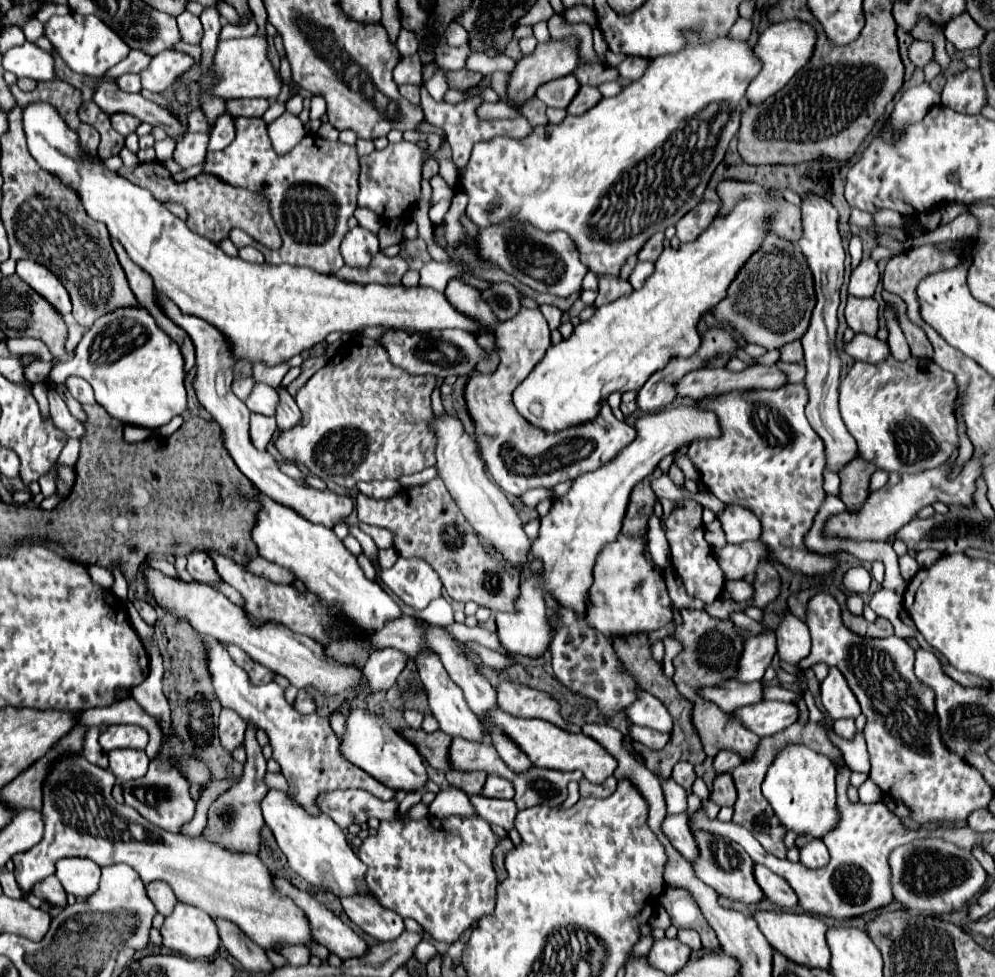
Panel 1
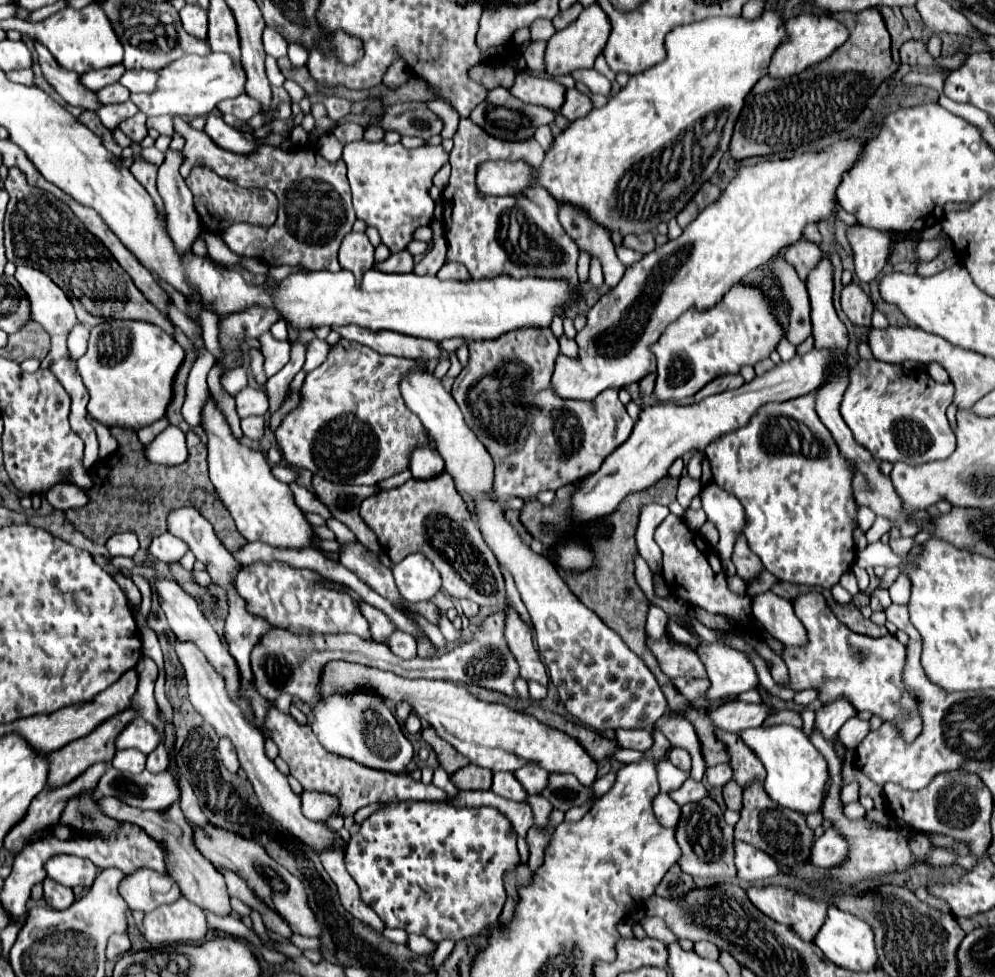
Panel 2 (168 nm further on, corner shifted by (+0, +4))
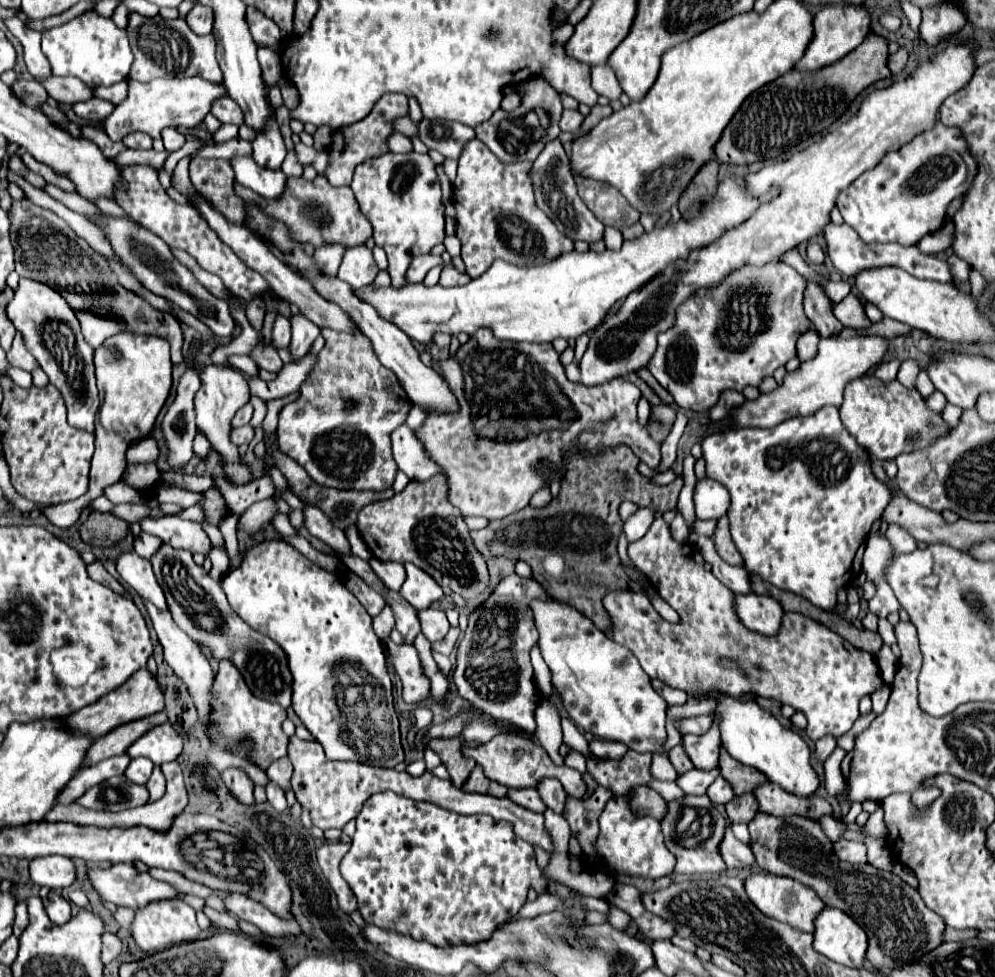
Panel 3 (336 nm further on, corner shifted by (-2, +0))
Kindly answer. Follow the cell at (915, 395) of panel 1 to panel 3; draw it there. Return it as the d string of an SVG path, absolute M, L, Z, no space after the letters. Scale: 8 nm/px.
M863 375L853 379L845 387L845 401L839 407L839 415L847 431L857 439L857 443L879 461L895 459L901 453L913 453L917 449L927 449L939 437L949 435L951 427L941 417L939 411L931 411L915 387L905 387L897 379L881 381L875 375Z

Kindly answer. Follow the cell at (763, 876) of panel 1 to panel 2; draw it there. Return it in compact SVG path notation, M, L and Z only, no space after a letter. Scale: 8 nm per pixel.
M735 839L735 869L739 879L757 881L773 877L777 873L777 863L767 853Z

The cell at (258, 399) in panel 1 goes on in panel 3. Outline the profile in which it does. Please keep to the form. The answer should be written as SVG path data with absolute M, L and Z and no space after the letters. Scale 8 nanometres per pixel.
M247 403L247 405L243 405L243 407L237 411L237 415L233 417L233 425L235 425L235 427L247 425L247 423L251 421L251 417L253 417L253 405Z

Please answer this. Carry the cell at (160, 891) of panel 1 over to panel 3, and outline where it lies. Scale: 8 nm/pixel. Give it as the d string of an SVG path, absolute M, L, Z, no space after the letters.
M115 863L109 869L89 869L89 879L105 901L129 909L143 909L153 901L179 899L181 895L173 885L153 879L149 873L139 873L133 863Z

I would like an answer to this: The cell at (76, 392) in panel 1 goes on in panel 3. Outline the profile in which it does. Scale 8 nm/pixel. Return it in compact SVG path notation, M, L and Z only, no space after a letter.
M21 279L7 313L15 329L23 335L25 347L35 355L49 381L61 391L67 405L69 423L77 429L93 433L93 419L99 409L99 395L93 375L93 347L83 341L79 319L73 309L69 309L67 301L55 289L33 279Z

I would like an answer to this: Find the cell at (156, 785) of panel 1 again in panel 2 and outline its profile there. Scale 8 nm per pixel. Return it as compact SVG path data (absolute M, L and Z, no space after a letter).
M109 767L101 777L97 791L103 797L115 795L131 807L151 811L165 811L179 797L179 787L175 785L169 771L163 771L159 775L143 771L139 775L133 775Z

